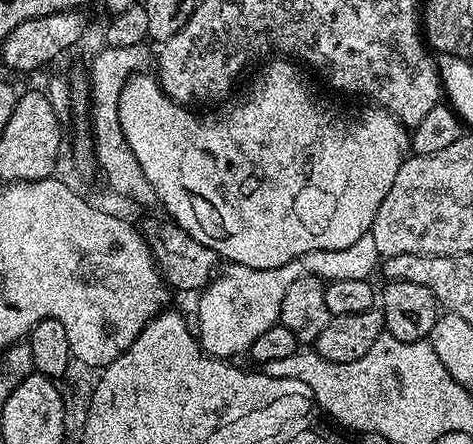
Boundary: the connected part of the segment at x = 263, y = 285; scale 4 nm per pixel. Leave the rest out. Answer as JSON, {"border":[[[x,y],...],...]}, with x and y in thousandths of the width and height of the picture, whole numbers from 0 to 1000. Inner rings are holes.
{"border":[[[780,529],[755,538],[755,547],[738,547],[738,556],[704,565],[653,565],[594,601],[575,606],[529,606],[516,597],[482,595],[480,608],[474,604],[446,640],[419,662],[421,777],[446,804],[497,809],[503,795],[520,797],[529,788],[543,755],[554,755],[569,745],[569,736],[592,730],[594,673],[603,673],[611,637],[638,624],[677,624],[687,637],[712,628],[784,628],[803,597],[797,547],[789,547]]]}

